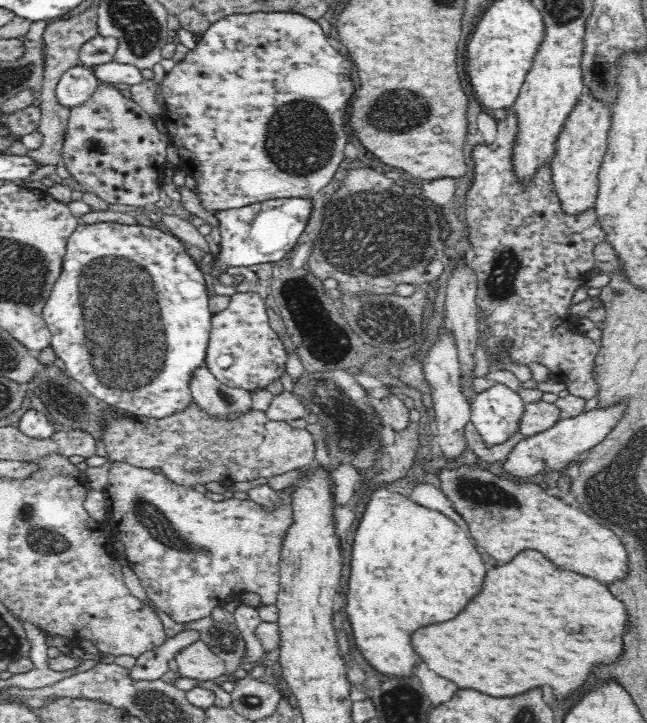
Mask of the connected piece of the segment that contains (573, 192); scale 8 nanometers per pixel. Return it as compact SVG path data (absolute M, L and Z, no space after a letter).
M584 91L556 137L556 154L549 162L555 191L564 212L575 215L594 207L598 196L598 173L607 151L610 125L610 106Z

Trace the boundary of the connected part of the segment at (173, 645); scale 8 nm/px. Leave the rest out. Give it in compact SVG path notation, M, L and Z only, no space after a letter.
M186 629L173 637L168 637L162 646L157 646L136 657L136 664L129 670L134 680L158 680L168 672L168 663L174 661L177 652L200 640L200 633Z

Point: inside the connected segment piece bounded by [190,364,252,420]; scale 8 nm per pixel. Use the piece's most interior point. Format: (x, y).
(217, 399)

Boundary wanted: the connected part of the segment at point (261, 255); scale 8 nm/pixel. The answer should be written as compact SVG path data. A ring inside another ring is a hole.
M300 197L264 200L242 208L218 210L214 216L219 220L221 241L210 274L218 278L228 268L276 262L284 258L304 232L311 212L311 198Z

